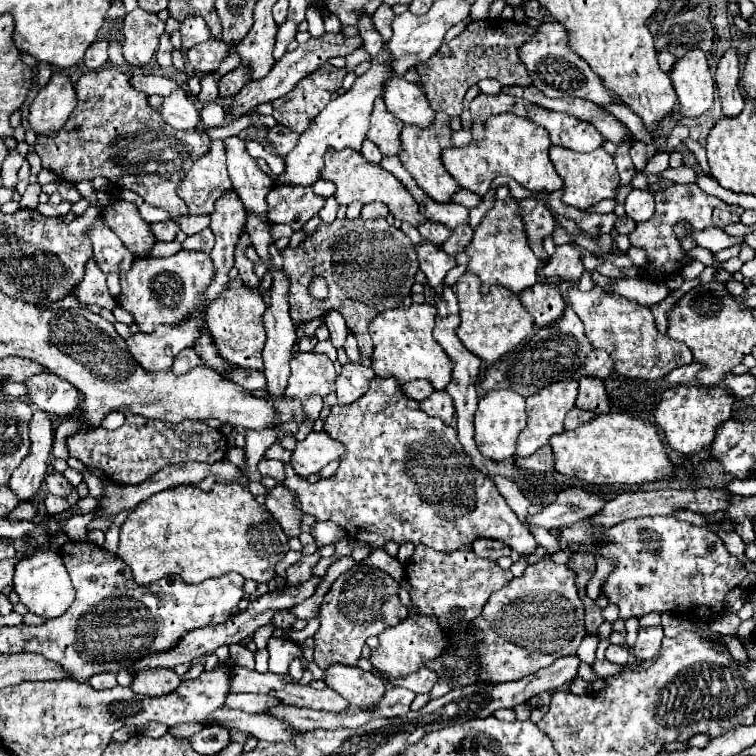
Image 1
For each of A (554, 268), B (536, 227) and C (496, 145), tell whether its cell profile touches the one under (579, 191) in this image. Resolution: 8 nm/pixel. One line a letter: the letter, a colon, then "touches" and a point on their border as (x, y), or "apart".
A: apart
B: apart
C: touches (555, 169)

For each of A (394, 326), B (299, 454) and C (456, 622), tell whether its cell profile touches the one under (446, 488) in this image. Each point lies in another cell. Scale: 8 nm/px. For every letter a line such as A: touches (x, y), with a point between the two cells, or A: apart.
A: touches (389, 377)
B: touches (336, 440)
C: touches (441, 550)

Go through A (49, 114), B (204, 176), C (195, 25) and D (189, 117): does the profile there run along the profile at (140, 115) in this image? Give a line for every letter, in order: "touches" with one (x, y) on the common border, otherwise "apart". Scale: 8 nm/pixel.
A: touches (66, 120)
B: touches (185, 175)
C: apart
D: touches (171, 126)

